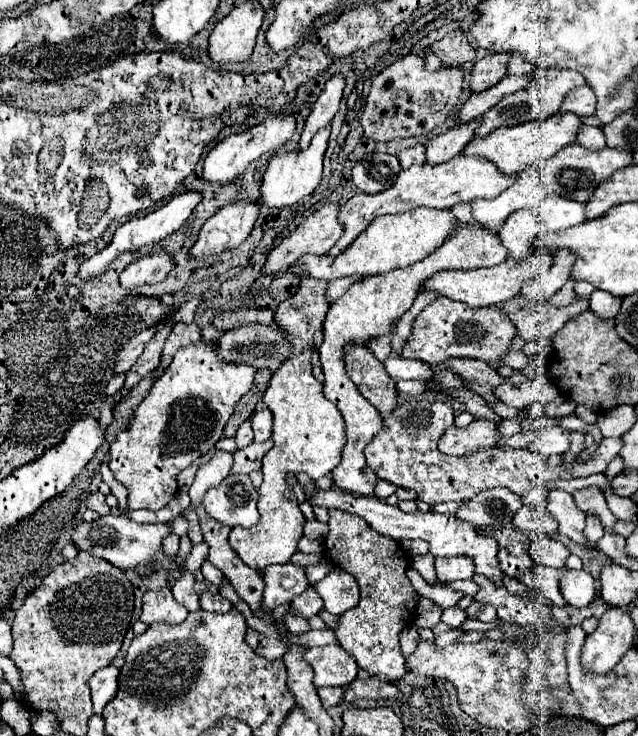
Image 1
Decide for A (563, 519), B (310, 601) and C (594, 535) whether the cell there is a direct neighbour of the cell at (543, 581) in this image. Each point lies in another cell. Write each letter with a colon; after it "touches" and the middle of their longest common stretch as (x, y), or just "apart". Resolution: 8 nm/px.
A: apart
B: apart
C: apart

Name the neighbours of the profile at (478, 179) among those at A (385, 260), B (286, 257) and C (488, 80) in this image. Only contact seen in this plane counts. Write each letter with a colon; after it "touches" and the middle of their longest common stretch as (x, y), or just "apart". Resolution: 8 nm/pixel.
A: touches (385, 214)
B: touches (342, 228)
C: apart

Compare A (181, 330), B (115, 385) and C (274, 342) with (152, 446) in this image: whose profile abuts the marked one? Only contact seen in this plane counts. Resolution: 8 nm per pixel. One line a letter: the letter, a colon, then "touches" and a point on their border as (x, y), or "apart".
A: touches (181, 348)
B: apart
C: touches (229, 362)

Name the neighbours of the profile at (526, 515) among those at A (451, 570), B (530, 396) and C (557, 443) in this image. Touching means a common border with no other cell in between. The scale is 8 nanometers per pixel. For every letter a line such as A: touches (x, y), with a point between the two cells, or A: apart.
A: apart
B: apart
C: apart

